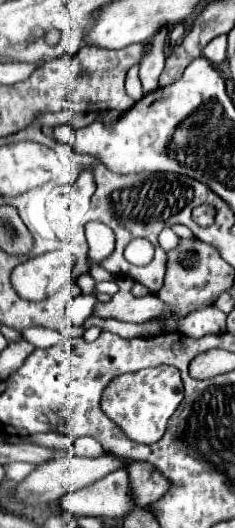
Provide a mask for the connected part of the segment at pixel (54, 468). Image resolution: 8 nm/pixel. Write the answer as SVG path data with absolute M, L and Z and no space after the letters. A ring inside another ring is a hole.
M70 452L66 456L60 454L58 458L38 466L26 480L20 482L18 498L26 500L26 502L32 502L32 504L50 504L50 502L56 502L58 498L62 498L70 492L82 490L82 488L90 486L92 482L102 480L102 478L106 478L106 474L110 474L118 468L126 468L126 466L128 466L126 462L122 462L120 458L114 458L114 454L106 454L106 452L98 458L80 458L74 452Z

